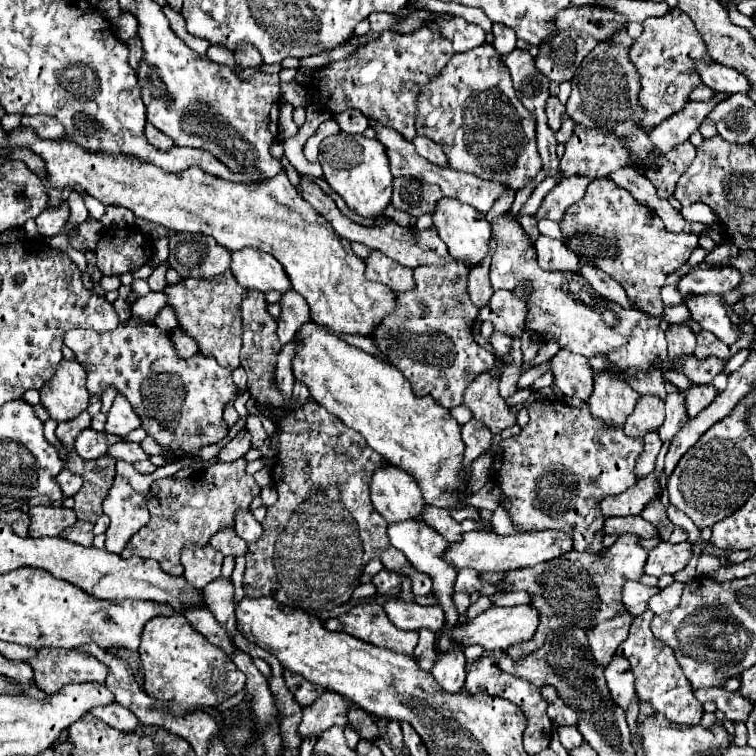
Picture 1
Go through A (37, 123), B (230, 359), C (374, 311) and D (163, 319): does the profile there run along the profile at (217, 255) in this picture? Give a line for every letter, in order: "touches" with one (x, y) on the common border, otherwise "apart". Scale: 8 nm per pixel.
A: apart
B: touches (206, 278)
C: touches (209, 235)
D: apart

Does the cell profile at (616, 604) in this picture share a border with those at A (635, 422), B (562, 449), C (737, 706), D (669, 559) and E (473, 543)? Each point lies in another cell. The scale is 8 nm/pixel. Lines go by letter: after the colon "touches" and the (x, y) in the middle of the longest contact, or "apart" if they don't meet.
A: apart
B: touches (588, 551)
C: apart
D: touches (644, 563)
E: touches (539, 562)

